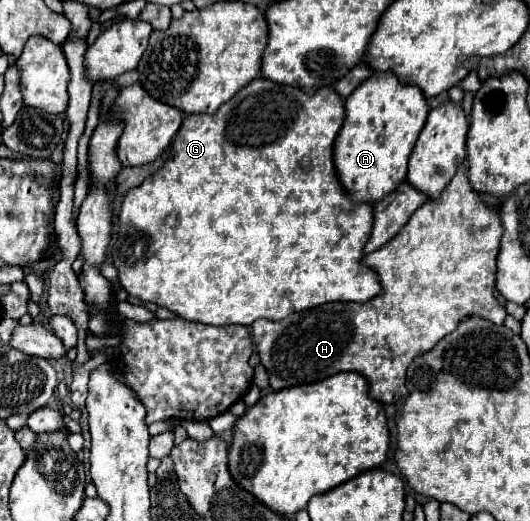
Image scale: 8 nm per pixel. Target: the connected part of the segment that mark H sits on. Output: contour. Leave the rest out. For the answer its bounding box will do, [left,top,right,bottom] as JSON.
[252,165,506,403]

